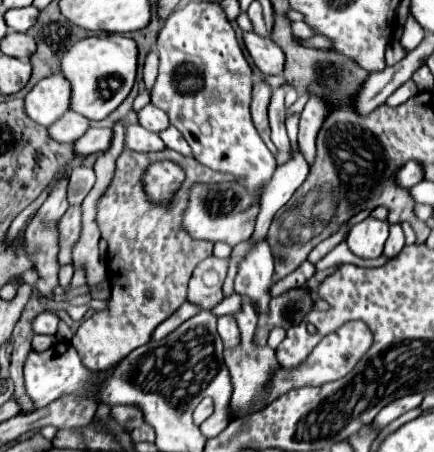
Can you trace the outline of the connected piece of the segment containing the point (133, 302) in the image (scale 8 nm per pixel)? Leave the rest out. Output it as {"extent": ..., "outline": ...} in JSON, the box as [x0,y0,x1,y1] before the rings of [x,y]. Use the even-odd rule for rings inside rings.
{"extent":[70,149,230,369],"outline":[[[124,149],[118,157],[112,183],[106,187],[96,205],[96,223],[100,227],[100,235],[108,241],[106,261],[108,281],[112,287],[110,305],[106,311],[88,317],[70,341],[86,367],[108,369],[116,365],[132,349],[148,343],[152,331],[186,301],[188,279],[194,267],[212,255],[210,241],[196,241],[180,227],[188,187],[194,181],[218,183],[230,181],[230,177],[216,173],[200,165],[196,159],[186,159],[170,149],[158,153],[134,153]],[[156,161],[174,161],[186,173],[186,185],[176,191],[176,197],[170,203],[164,205],[154,205],[148,201],[148,197],[144,197],[144,169]],[[146,293],[150,293],[150,297],[146,297]]]}

